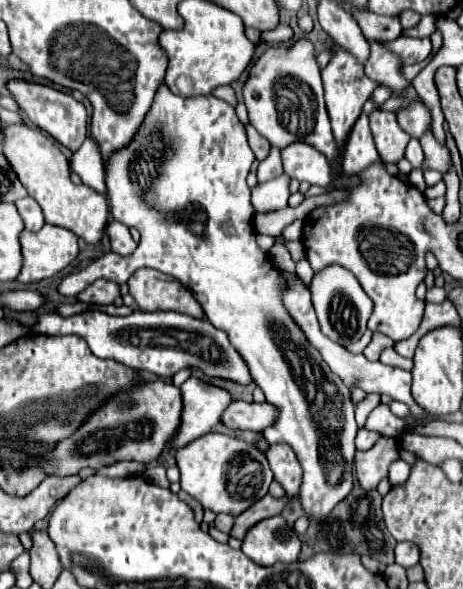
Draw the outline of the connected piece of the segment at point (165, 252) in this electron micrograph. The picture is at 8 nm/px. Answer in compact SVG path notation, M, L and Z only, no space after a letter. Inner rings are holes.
M161 82L135 138L127 146L111 152L105 162L105 184L111 216L117 222L133 226L141 232L139 246L129 256L105 254L93 260L85 270L69 274L59 284L59 292L73 298L99 278L125 284L127 278L143 266L177 278L201 304L207 320L219 330L227 332L231 344L249 366L255 384L265 392L267 402L279 408L275 426L269 426L263 434L271 444L285 442L291 448L295 446L295 454L303 466L303 484L299 488L301 506L307 516L325 518L353 488L353 440L357 434L357 422L353 416L351 392L347 386L343 386L343 382L339 382L339 378L335 378L335 374L331 374L331 370L327 370L321 354L303 338L303 332L295 326L295 322L291 322L287 310L283 310L283 280L279 270L255 242L255 212L249 200L251 190L245 182L253 162L255 154L247 142L245 126L239 122L233 106L215 96L181 98L173 94L165 82ZM323 438L331 438L331 442L327 444Z

